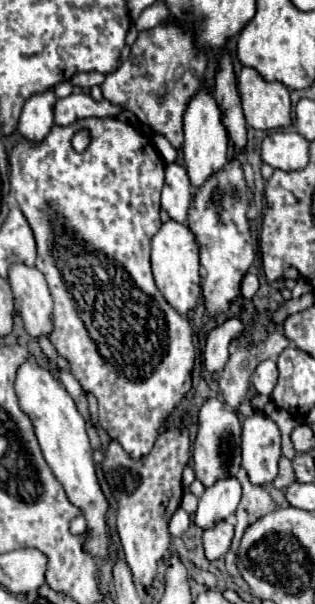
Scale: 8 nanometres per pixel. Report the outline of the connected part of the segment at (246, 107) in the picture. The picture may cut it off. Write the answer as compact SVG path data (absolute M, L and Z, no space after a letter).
M245 66L239 74L239 96L247 126L277 130L291 124L289 90L281 82L267 82L255 68Z

